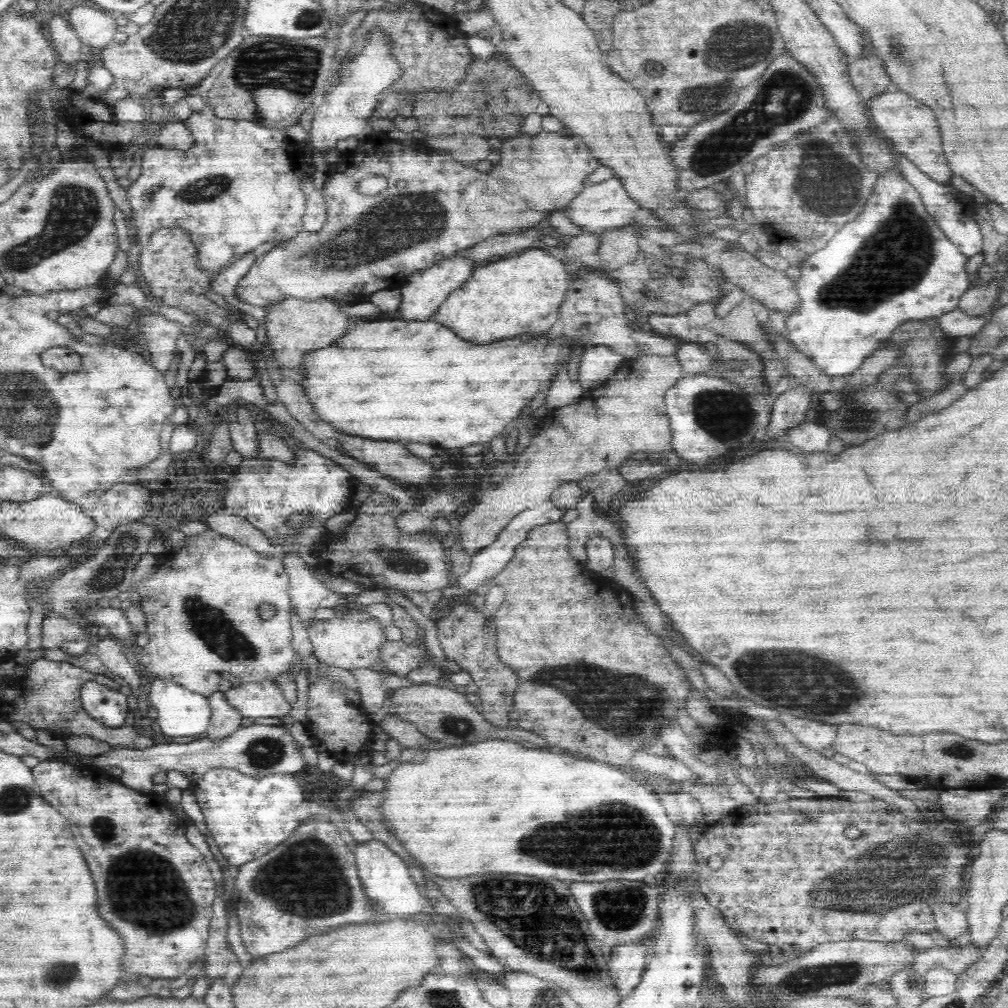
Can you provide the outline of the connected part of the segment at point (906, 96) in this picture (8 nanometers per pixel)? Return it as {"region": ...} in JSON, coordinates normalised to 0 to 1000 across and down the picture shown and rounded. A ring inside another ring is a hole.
{"region":[[[890,85],[879,92],[866,95],[860,100],[860,103],[866,118],[871,122],[877,135],[887,139],[890,149],[899,153],[915,171],[933,181],[940,180],[946,175],[936,150],[932,123],[925,107],[917,105],[915,101],[905,97],[903,91],[899,91],[896,87]]]}

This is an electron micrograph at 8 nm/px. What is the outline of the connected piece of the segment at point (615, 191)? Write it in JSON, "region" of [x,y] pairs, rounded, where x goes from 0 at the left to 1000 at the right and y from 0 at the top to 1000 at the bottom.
{"region":[[[608,175],[597,181],[583,184],[561,206],[561,210],[570,222],[578,225],[579,230],[586,229],[587,231],[591,231],[597,226],[605,226],[605,224],[623,222],[638,209],[636,202],[625,194],[618,179],[614,175]]]}

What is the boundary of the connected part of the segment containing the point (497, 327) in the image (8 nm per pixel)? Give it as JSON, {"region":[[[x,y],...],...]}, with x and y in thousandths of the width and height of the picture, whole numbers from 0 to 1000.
{"region":[[[538,244],[519,247],[476,262],[460,282],[444,292],[429,317],[466,341],[534,333],[554,318],[554,306],[566,278],[559,260],[542,252]]]}

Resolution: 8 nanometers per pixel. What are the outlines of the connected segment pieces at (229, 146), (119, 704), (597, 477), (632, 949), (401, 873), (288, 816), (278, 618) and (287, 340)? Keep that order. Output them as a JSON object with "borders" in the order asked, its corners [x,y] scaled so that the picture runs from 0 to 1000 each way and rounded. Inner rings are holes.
{"borders":[[[[208,105],[191,111],[182,120],[192,132],[192,145],[184,150],[159,145],[147,147],[139,159],[139,175],[126,187],[140,242],[147,240],[149,230],[157,224],[178,222],[189,230],[190,238],[198,248],[198,261],[204,267],[222,267],[240,250],[246,250],[268,236],[290,236],[301,227],[303,200],[298,181],[308,175],[307,163],[302,158],[301,145],[291,142],[283,128],[268,127],[241,117],[220,118],[211,112]]],[[[85,675],[79,681],[79,700],[87,710],[107,721],[123,719],[127,710],[124,680],[110,683],[95,675]]],[[[597,464],[593,468],[582,470],[574,475],[575,482],[583,485],[590,493],[590,499],[599,501],[606,497],[607,492],[621,483],[621,475],[612,464]]],[[[644,933],[630,938],[610,938],[606,942],[603,965],[613,992],[621,990],[637,972],[642,957]]],[[[369,833],[363,837],[355,836],[352,843],[352,854],[354,860],[354,871],[357,872],[361,890],[367,896],[367,902],[376,909],[393,911],[393,909],[405,909],[413,907],[415,903],[429,903],[428,894],[417,887],[412,873],[404,863],[403,855],[392,845],[381,841],[381,837]]],[[[222,763],[208,764],[187,782],[202,807],[217,845],[236,860],[246,853],[258,851],[288,829],[298,815],[292,810],[294,800],[303,792],[302,782],[290,770],[271,768],[254,773]]],[[[205,523],[204,526],[196,530],[184,532],[181,546],[167,546],[160,551],[155,552],[155,562],[151,567],[143,569],[139,575],[132,575],[131,582],[139,590],[139,605],[145,612],[145,631],[147,639],[143,642],[136,643],[136,650],[140,661],[150,670],[160,670],[165,675],[173,675],[177,679],[182,679],[187,685],[197,687],[208,690],[216,686],[218,675],[246,677],[246,675],[256,675],[262,673],[270,677],[270,673],[277,668],[283,667],[293,653],[290,643],[290,624],[288,624],[288,602],[289,591],[287,588],[287,569],[281,559],[281,555],[276,552],[262,552],[253,545],[248,545],[245,541],[238,541],[237,537],[228,532],[222,532],[213,526]],[[258,599],[271,599],[274,607],[270,613],[259,613],[256,608]]],[[[292,294],[282,295],[280,299],[266,302],[263,305],[266,343],[270,345],[272,354],[283,364],[298,370],[300,353],[304,347],[319,345],[329,341],[346,325],[347,315],[337,307],[335,300],[327,295],[316,295],[313,298],[301,298]]]]}

